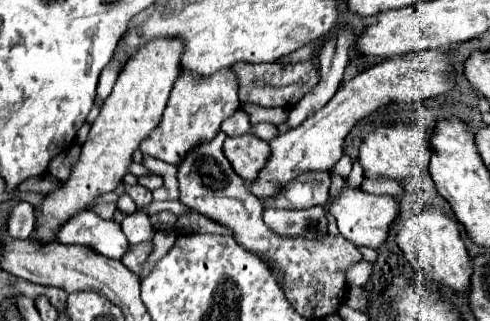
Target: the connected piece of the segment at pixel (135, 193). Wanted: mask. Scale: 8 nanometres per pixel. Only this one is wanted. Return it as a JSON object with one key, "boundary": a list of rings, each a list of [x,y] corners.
{"boundary":[[[122,183],[120,191],[122,189],[124,189],[124,193],[128,193],[134,199],[137,207],[146,207],[152,201],[152,193],[146,187],[142,187],[142,185],[126,185],[126,183]]]}

